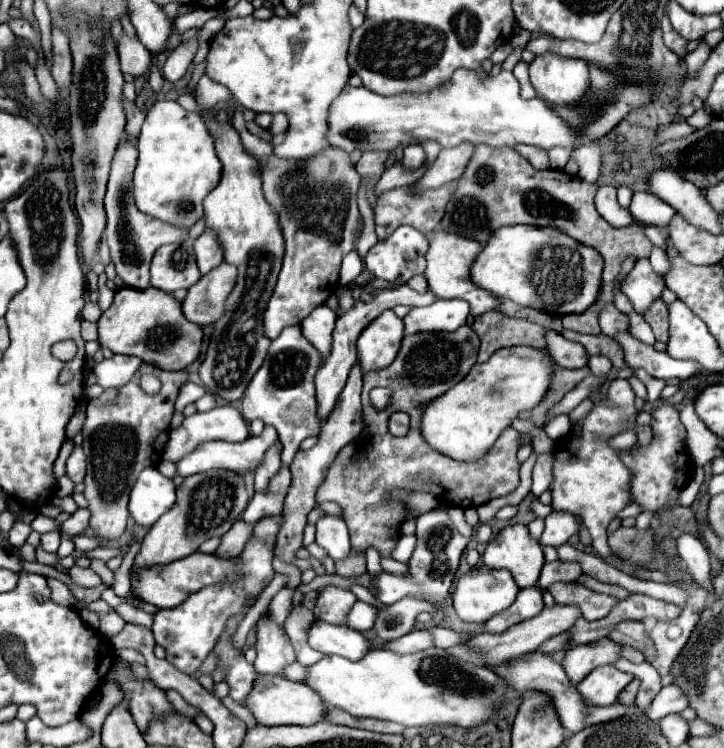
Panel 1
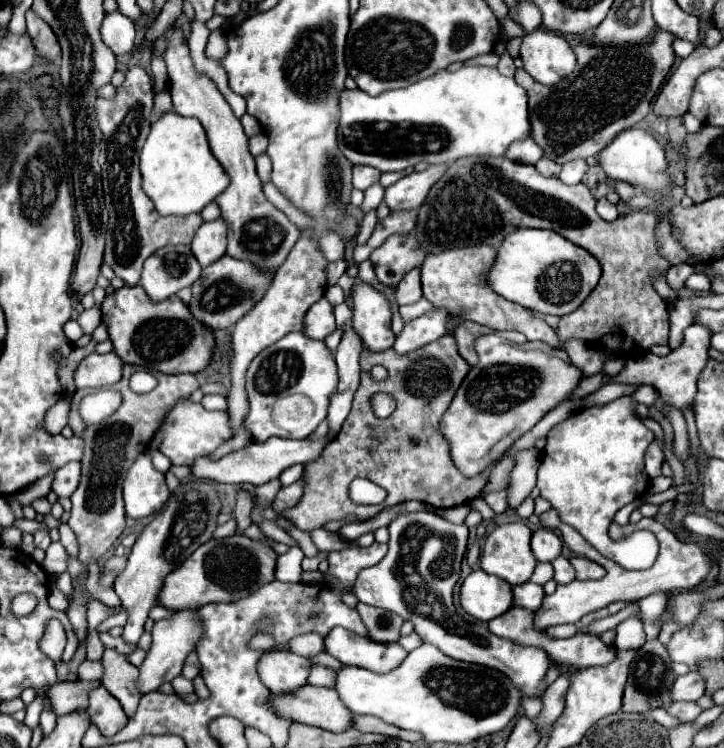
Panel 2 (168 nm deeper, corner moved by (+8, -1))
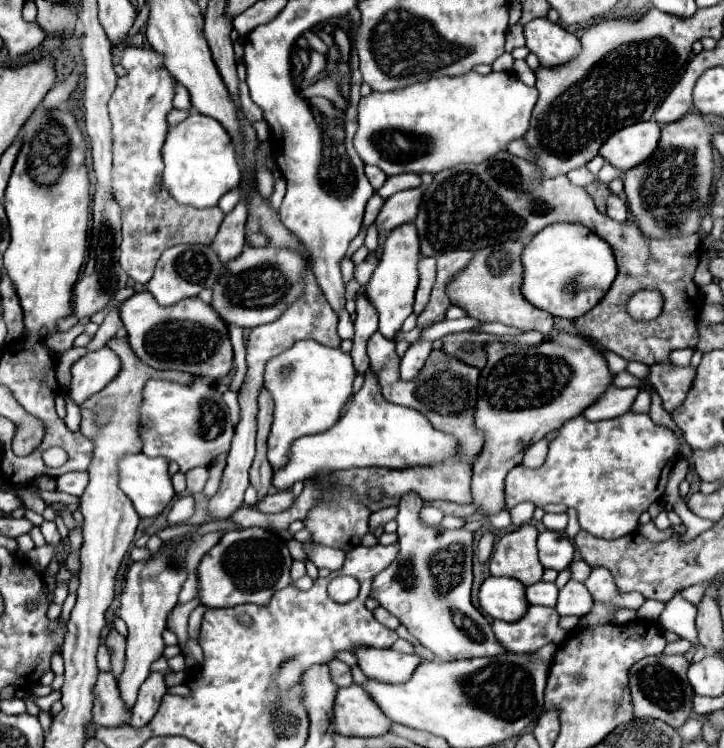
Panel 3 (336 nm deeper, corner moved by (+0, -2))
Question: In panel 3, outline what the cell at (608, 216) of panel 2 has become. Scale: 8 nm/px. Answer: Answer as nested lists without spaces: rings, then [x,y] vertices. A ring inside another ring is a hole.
[[[611,194],[607,198],[607,216],[617,220],[617,222],[625,222],[625,218],[627,218],[627,204],[625,204],[625,200],[621,196]]]

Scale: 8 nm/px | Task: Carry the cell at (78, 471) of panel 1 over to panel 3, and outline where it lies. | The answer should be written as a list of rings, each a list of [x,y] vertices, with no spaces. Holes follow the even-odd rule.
[[[67,472],[57,478],[57,490],[81,496],[87,488],[87,472]]]

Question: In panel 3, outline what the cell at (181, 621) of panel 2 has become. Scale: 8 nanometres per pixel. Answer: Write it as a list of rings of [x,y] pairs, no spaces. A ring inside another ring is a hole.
[[[151,672],[149,678],[143,682],[143,686],[139,688],[139,696],[137,702],[131,710],[131,728],[143,728],[147,726],[147,722],[151,722],[151,718],[155,716],[161,698],[165,696],[167,686],[165,686],[165,676],[159,672]]]

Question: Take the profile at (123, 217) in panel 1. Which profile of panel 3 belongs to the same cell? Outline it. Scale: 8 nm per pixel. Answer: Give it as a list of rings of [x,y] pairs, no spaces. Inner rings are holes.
[[[123,48],[121,66],[125,70],[117,80],[117,88],[109,100],[109,116],[113,122],[113,190],[121,208],[123,242],[119,266],[135,282],[147,284],[159,256],[175,244],[211,244],[225,214],[215,208],[179,206],[171,200],[163,184],[161,148],[167,138],[167,114],[173,110],[175,78],[163,68],[163,56],[153,48]]]

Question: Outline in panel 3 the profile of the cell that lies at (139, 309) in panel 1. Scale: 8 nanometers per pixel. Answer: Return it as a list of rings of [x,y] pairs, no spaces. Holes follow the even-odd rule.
[[[137,292],[121,304],[121,320],[135,354],[157,370],[183,370],[217,380],[233,368],[233,346],[227,324],[201,298],[187,298],[165,308],[157,304],[151,292]]]

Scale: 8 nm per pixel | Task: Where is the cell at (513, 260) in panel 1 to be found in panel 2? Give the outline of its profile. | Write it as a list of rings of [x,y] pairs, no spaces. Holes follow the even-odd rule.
[[[545,229],[511,231],[497,249],[495,263],[487,273],[491,289],[507,301],[519,303],[543,315],[567,315],[577,311],[601,277],[599,261],[585,249]]]

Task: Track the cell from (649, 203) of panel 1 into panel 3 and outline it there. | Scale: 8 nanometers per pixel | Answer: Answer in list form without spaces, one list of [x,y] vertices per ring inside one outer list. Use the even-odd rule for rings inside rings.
[[[605,164],[605,166],[601,168],[601,172],[599,172],[599,180],[605,182],[605,184],[609,184],[615,176],[617,176],[617,178],[623,178],[623,172],[617,170],[617,168],[613,168],[611,164]]]

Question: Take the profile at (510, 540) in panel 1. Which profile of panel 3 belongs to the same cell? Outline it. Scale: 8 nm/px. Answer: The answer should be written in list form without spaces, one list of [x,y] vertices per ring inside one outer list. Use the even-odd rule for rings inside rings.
[[[525,524],[509,534],[505,534],[491,556],[491,574],[493,576],[511,576],[525,586],[531,586],[541,580],[543,566],[537,558],[537,540],[539,532],[535,526]]]

